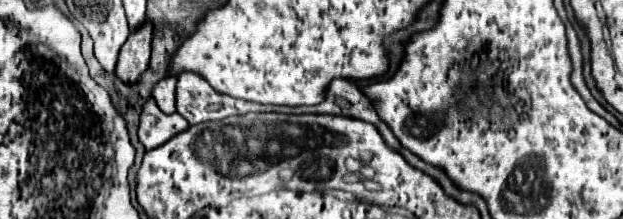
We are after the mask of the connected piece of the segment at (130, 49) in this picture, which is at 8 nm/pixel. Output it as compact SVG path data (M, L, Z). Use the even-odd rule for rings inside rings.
M145 22L141 30L135 30L123 44L123 50L119 52L119 62L115 68L115 76L125 84L137 84L141 74L149 66L151 56L151 22Z

